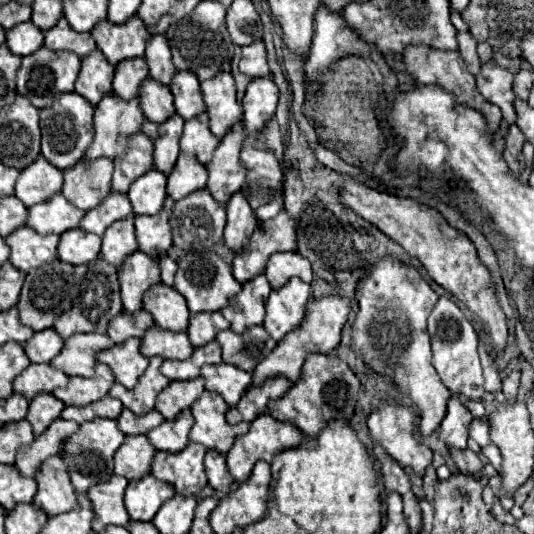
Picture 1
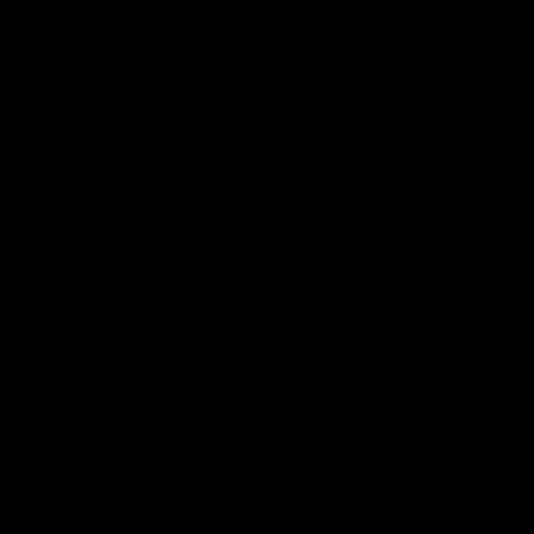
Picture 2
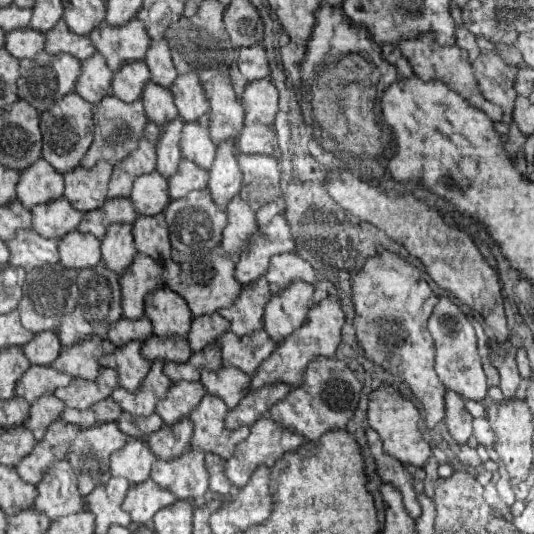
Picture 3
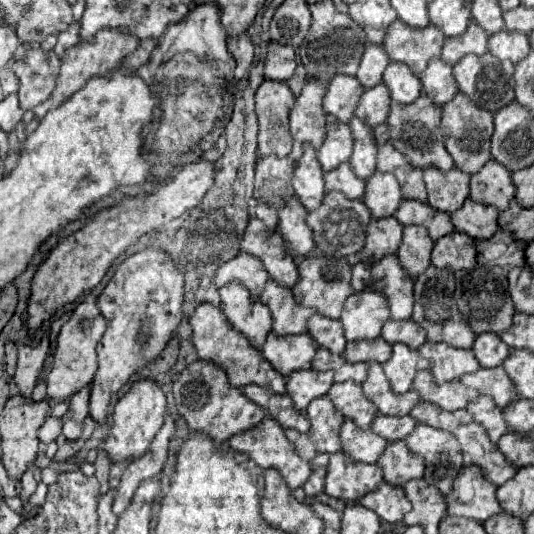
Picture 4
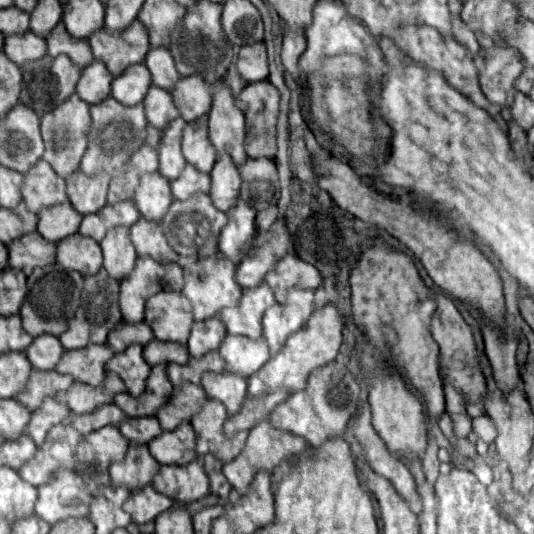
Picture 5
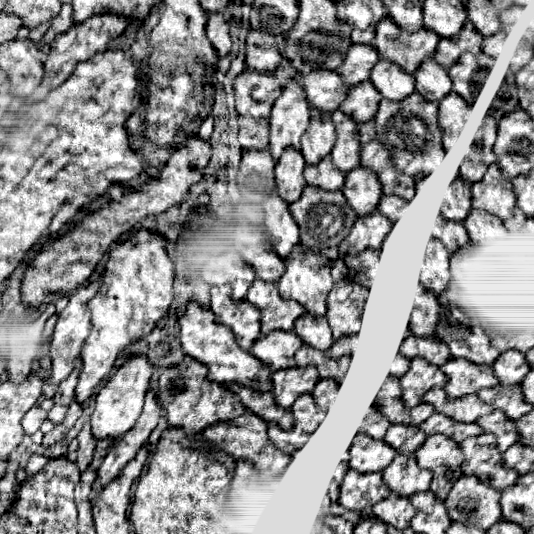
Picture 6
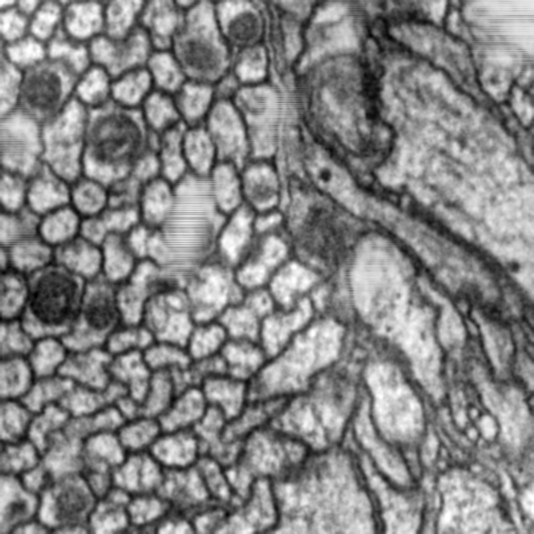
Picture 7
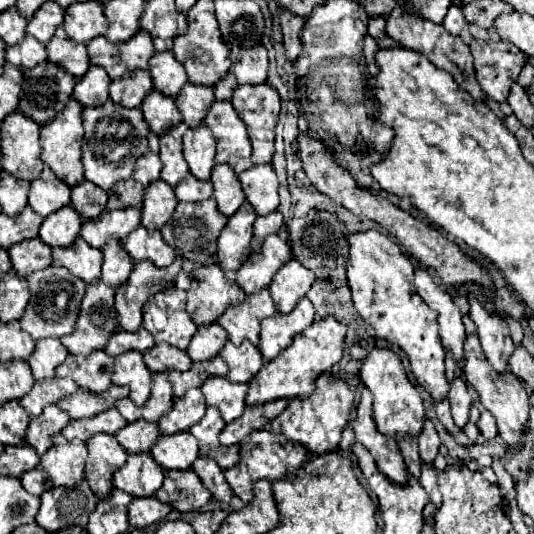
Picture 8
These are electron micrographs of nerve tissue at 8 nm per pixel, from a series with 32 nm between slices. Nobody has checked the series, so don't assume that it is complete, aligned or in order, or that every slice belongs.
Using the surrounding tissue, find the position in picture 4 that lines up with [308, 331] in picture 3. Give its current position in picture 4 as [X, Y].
[225, 331]

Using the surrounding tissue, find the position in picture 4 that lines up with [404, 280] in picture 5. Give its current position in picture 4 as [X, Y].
[129, 280]

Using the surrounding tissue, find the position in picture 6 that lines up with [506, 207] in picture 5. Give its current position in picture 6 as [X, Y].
[15, 200]

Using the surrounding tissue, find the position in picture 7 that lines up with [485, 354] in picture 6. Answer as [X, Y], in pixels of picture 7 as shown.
[73, 340]

